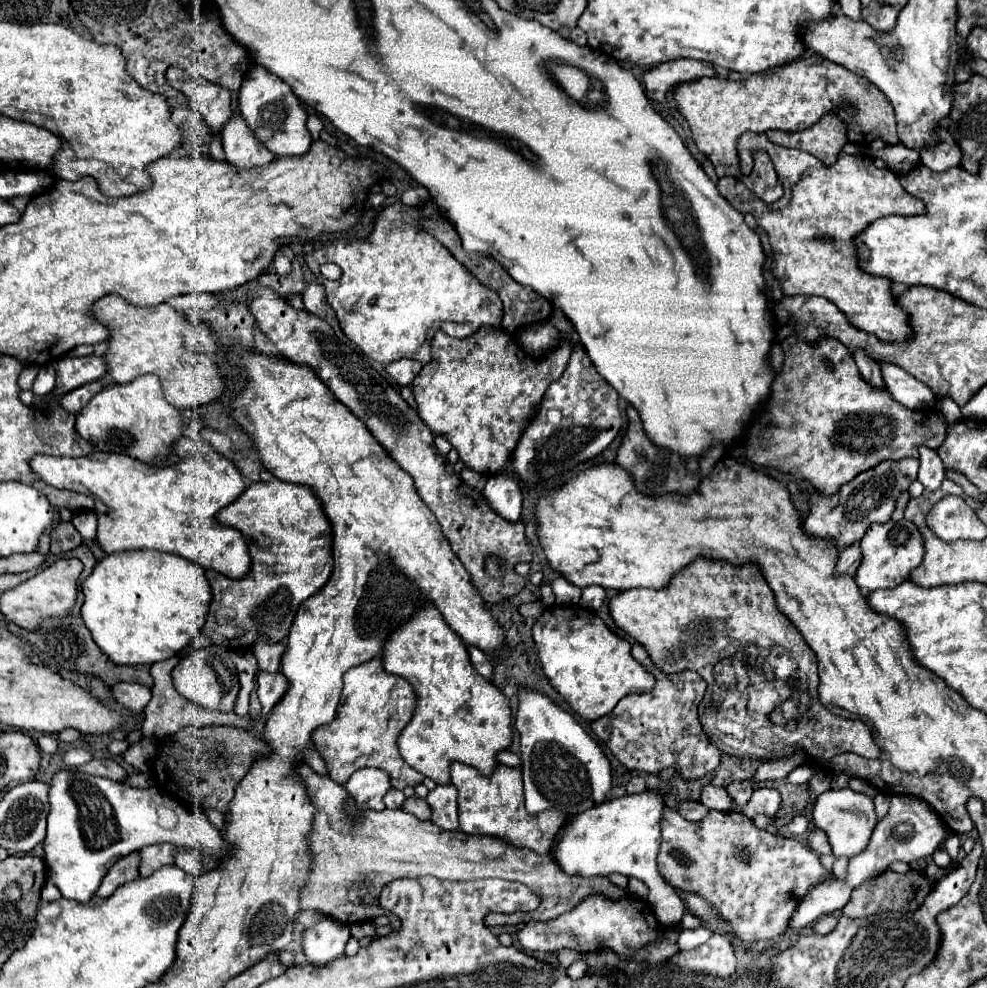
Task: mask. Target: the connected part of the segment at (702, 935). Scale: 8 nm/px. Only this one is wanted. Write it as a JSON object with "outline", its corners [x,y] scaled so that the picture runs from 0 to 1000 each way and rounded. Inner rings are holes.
{"outline":[[[708,937],[704,941],[690,941],[688,945],[688,962],[702,962],[706,957],[710,957],[714,951],[718,951],[722,947],[722,943],[714,941],[714,937]]]}

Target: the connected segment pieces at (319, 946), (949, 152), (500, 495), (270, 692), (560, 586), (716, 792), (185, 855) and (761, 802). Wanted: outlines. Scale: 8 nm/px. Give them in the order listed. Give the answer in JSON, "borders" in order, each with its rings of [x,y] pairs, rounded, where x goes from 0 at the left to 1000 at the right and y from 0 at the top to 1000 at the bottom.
{"borders":[[[[331,929],[309,941],[307,964],[313,974],[335,974],[348,966],[354,949],[356,945],[352,935]]],[[[951,130],[951,144],[947,150],[933,152],[933,166],[949,174],[974,168],[974,160],[976,154],[959,130]]],[[[497,482],[489,494],[489,500],[510,524],[524,528],[528,522],[528,492],[520,482]]],[[[262,680],[260,682],[260,702],[262,702],[262,711],[264,711],[265,719],[261,726],[257,727],[258,730],[271,728],[275,717],[281,713],[281,709],[287,704],[287,700],[291,698],[291,688],[285,680]]],[[[564,583],[558,593],[560,593],[560,601],[562,601],[564,611],[576,613],[576,611],[585,611],[587,605],[589,605],[589,595],[585,595],[583,591],[579,591],[570,583]]],[[[714,796],[710,800],[710,814],[722,820],[730,820],[730,822],[741,820],[739,804],[735,802],[735,798],[728,798],[728,796]]],[[[179,860],[177,874],[179,874],[181,879],[185,879],[187,883],[196,885],[198,889],[204,885],[204,874],[202,874],[202,870],[200,870],[191,860]]],[[[769,798],[763,802],[761,810],[755,814],[753,818],[753,824],[757,828],[763,828],[765,824],[785,824],[787,818],[791,814],[791,806],[787,800],[781,800],[781,798]]]]}

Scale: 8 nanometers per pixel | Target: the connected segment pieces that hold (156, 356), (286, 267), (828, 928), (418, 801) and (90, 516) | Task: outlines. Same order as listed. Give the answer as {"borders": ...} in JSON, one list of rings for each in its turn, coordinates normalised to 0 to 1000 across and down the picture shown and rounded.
{"borders":[[[[110,298],[104,300],[100,306],[96,306],[96,320],[100,326],[104,326],[112,334],[110,342],[110,352],[108,352],[108,362],[110,362],[110,379],[119,389],[129,389],[135,387],[143,379],[161,379],[167,403],[179,413],[200,413],[206,409],[216,407],[222,403],[230,393],[228,393],[228,383],[218,368],[218,360],[224,352],[222,340],[216,336],[214,330],[198,330],[191,326],[191,322],[185,316],[179,316],[171,308],[161,308],[161,310],[135,310],[121,298]]],[[[286,253],[279,256],[277,270],[283,278],[291,278],[295,275],[295,265],[287,258]]],[[[842,925],[842,927],[836,927],[836,929],[830,929],[826,935],[824,935],[824,941],[828,945],[838,945],[838,943],[844,943],[846,937],[850,933],[850,925]]],[[[416,806],[416,808],[412,808],[412,810],[408,812],[406,818],[408,818],[408,820],[414,820],[416,824],[420,824],[420,826],[427,828],[427,830],[435,830],[435,828],[437,828],[437,818],[435,818],[433,810],[429,810],[429,808]]],[[[92,516],[78,518],[74,522],[74,532],[80,536],[80,540],[84,545],[96,545],[96,538],[98,538],[98,522],[96,522],[96,518],[92,518]]]]}

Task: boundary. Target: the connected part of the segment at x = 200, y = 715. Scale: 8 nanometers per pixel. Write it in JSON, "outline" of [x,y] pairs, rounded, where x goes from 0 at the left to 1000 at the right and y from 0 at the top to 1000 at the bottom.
{"outline":[[[175,664],[171,666],[169,670],[161,670],[161,672],[155,672],[153,674],[153,684],[155,684],[155,706],[153,711],[147,715],[147,731],[145,731],[145,745],[147,747],[165,747],[165,745],[175,745],[177,741],[181,741],[185,735],[202,735],[202,733],[208,733],[208,735],[214,735],[214,733],[226,733],[226,735],[238,735],[238,737],[254,737],[256,729],[254,725],[240,725],[238,721],[232,721],[232,723],[216,723],[214,719],[204,719],[204,715],[200,715],[198,711],[191,711],[189,706],[183,706],[179,702],[179,698],[175,696],[173,692],[173,680],[175,676],[179,674],[183,666],[181,664]]]}

